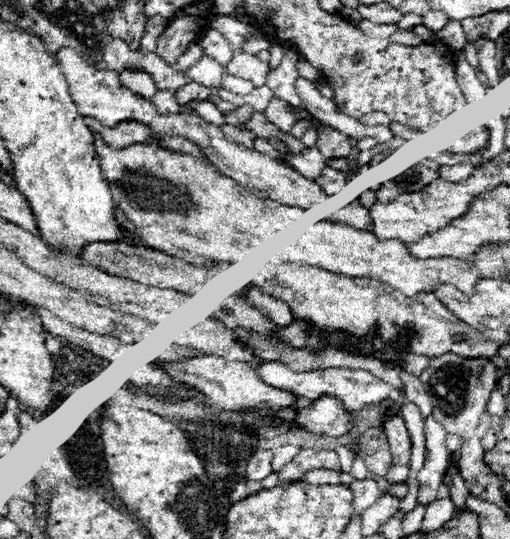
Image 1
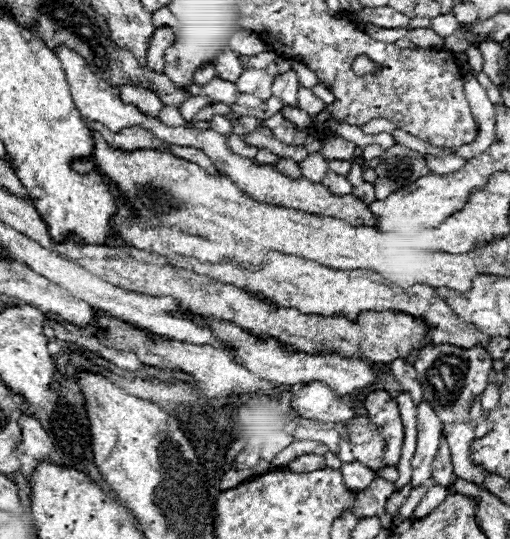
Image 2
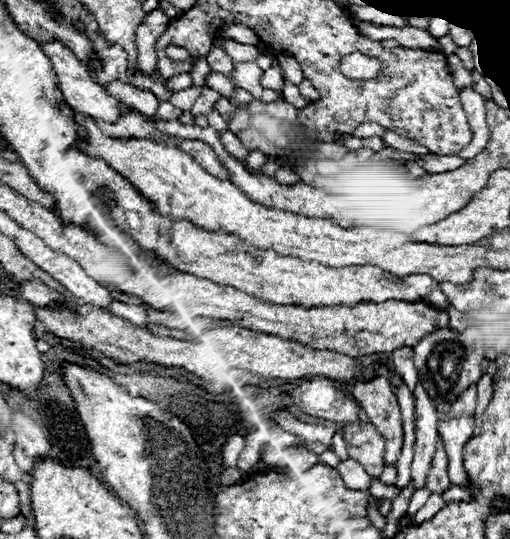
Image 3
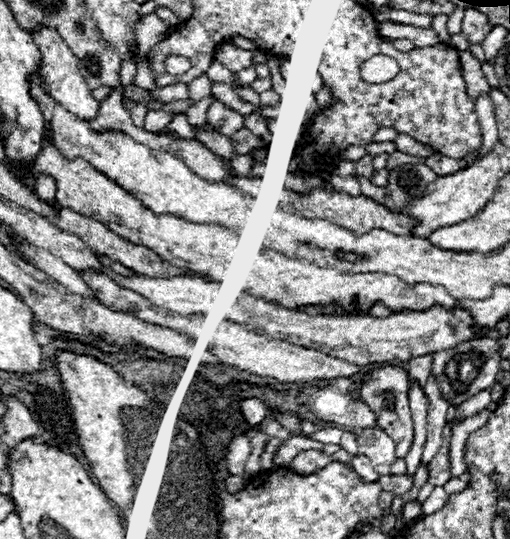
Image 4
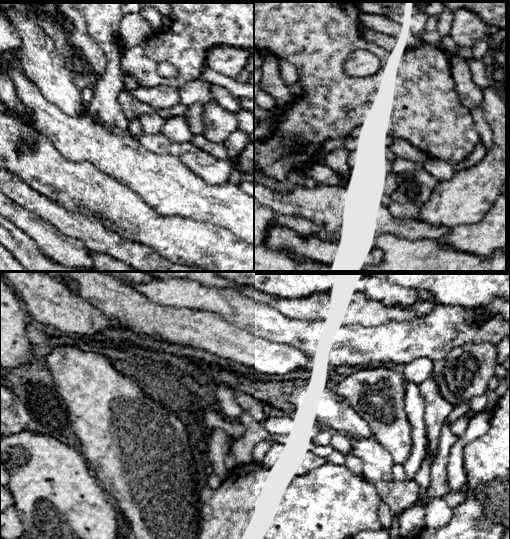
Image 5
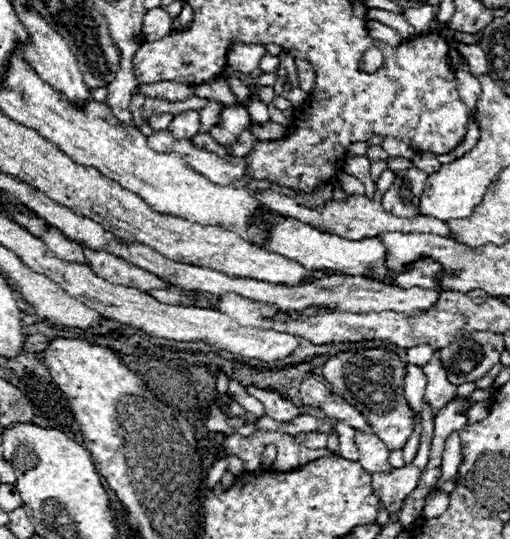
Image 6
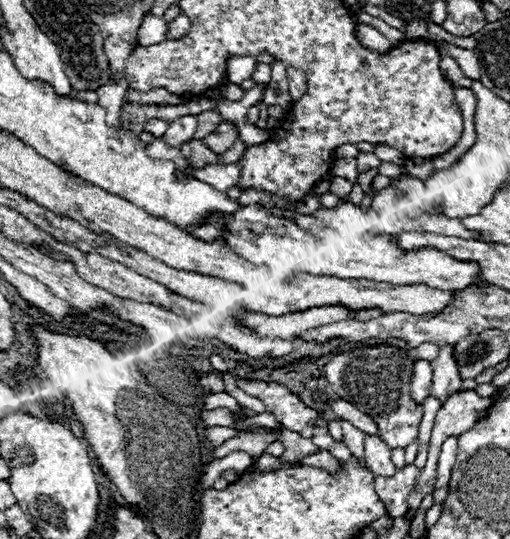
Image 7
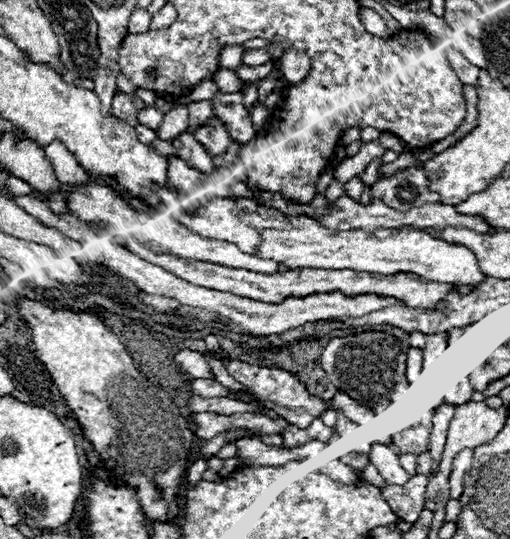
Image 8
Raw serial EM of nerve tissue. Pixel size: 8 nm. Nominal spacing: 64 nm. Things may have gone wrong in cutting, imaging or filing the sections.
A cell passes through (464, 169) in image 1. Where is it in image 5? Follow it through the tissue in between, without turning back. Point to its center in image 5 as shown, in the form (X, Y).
(441, 171)

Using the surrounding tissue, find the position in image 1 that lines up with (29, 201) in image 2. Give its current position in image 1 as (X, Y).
(23, 194)

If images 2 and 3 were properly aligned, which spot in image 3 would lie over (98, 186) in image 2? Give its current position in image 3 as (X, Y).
(105, 181)

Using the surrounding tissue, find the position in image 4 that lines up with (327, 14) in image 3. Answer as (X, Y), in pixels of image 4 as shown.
(349, 21)

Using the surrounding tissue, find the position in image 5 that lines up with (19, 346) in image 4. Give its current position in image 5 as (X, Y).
(18, 349)

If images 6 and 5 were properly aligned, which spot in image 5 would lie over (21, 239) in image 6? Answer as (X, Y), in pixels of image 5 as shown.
(16, 239)

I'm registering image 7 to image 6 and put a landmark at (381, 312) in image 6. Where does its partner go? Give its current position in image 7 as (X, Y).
(386, 313)

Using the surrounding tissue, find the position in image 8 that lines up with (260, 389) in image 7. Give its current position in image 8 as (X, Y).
(260, 378)

